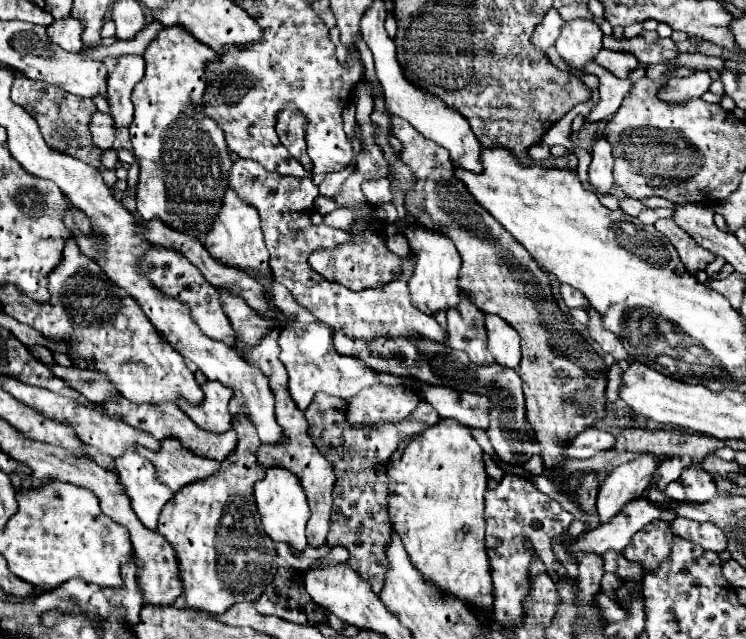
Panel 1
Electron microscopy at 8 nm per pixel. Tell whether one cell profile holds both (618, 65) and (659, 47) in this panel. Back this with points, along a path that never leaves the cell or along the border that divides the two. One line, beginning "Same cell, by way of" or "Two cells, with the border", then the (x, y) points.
Two cells, with the border (603, 49), (629, 52), (630, 54), (635, 54), (636, 58), (639, 59), (639, 64)

